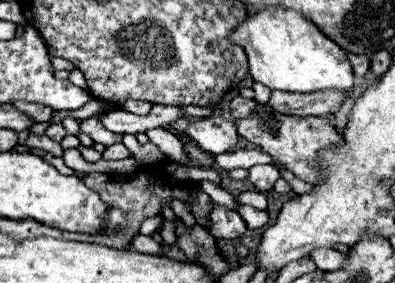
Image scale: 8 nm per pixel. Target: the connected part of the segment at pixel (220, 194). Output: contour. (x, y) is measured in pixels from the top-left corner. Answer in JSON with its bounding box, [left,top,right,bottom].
[200,181,239,211]

